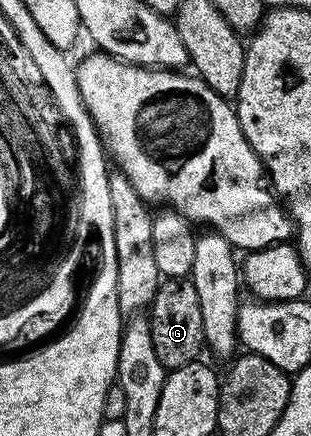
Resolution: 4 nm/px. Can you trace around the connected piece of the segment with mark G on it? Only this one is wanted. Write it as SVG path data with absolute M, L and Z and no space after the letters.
M165 278L157 286L153 303L147 309L151 326L151 342L155 342L155 354L166 370L187 366L198 359L205 348L203 317L199 315L199 298L189 278Z

